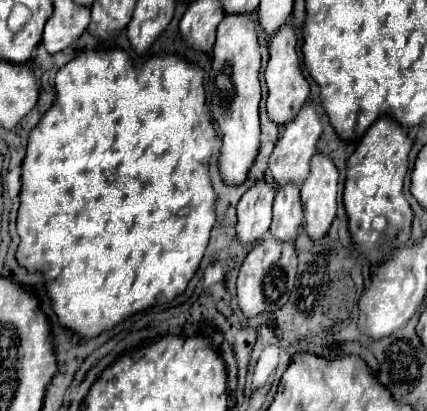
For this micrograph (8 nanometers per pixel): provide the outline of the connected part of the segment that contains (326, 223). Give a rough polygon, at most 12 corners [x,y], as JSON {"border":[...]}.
{"border":[[316,152],[302,184],[306,232],[324,236],[336,218],[338,168]]}

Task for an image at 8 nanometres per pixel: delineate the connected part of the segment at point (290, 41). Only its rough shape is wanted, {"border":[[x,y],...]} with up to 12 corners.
{"border":[[296,28],[270,38],[268,116],[286,124],[310,94],[296,54]]}

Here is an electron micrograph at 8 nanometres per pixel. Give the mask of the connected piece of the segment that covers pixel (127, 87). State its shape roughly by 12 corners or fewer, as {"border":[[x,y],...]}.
{"border":[[78,52],[22,162],[16,260],[98,336],[216,222],[204,70]]}

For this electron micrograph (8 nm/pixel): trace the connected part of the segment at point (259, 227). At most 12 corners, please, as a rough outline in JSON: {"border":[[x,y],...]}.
{"border":[[256,180],[238,202],[236,234],[260,240],[272,222],[274,180]]}

